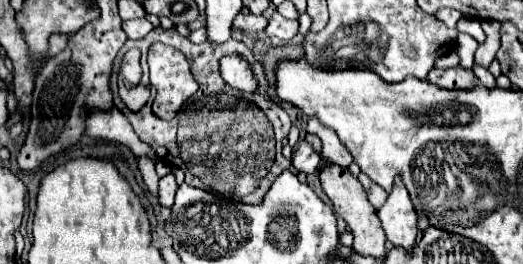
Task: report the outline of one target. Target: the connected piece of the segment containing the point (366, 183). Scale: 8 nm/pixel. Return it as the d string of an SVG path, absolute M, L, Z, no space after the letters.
M359 174L359 182L363 184L363 188L365 188L365 192L367 192L367 198L369 198L369 202L375 206L375 210L381 208L383 200L387 198L387 192L385 192L379 184L375 184L371 178L367 178L365 174Z

